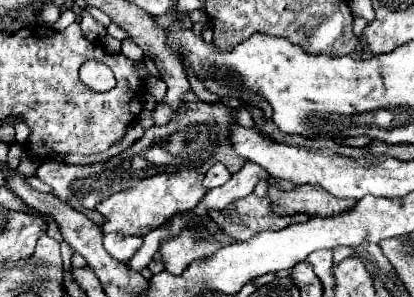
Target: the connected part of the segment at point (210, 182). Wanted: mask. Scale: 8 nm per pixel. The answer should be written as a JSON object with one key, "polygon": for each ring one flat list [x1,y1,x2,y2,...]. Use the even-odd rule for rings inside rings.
{"polygon":[[216,162,216,164,204,174,204,186,206,186,208,190,226,184,226,180,230,180,230,172,228,172,228,168,226,168,222,162]]}

